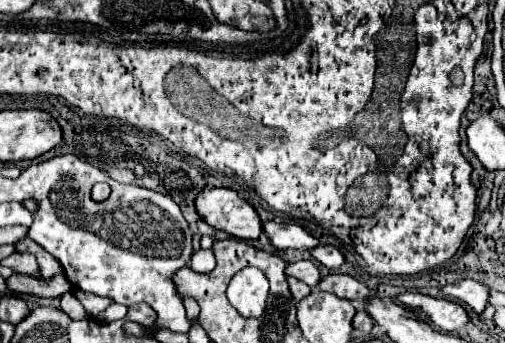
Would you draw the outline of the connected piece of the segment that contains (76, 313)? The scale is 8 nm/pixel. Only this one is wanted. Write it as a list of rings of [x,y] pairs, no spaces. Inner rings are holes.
[[[67,291],[63,297],[61,297],[61,309],[65,309],[65,313],[73,319],[81,319],[81,317],[87,317],[83,305],[79,305],[79,301]]]

